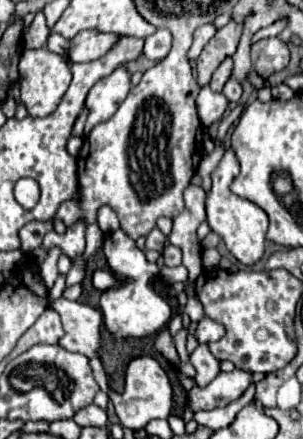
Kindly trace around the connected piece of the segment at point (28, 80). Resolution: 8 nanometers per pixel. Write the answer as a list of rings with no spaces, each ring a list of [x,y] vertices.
[[[36,48],[36,50],[24,50],[20,58],[20,104],[26,106],[30,116],[48,116],[56,110],[60,104],[64,92],[68,90],[72,82],[70,64],[64,56],[50,52],[48,48]]]

